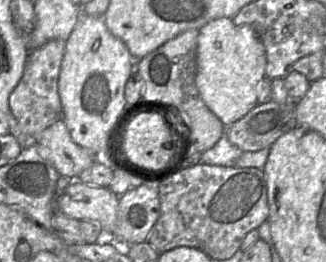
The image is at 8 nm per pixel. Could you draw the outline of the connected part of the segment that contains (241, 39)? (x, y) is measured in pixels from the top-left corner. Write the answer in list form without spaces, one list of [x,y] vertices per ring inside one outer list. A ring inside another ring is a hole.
[[[219,18],[208,22],[206,25],[199,29],[197,50],[196,50],[196,66],[197,73],[195,78],[195,83],[197,89],[207,105],[207,107],[220,119],[224,126],[230,126],[237,120],[241,119],[246,115],[257,103],[257,85],[265,77],[266,68],[266,51],[265,47],[260,40],[255,29],[250,25],[236,25],[231,18]]]

